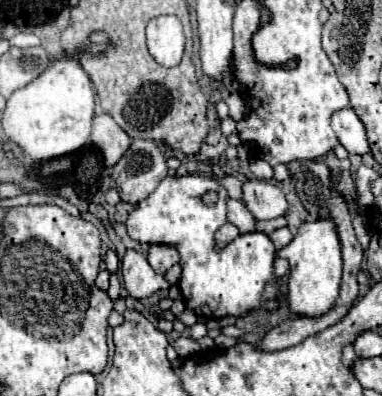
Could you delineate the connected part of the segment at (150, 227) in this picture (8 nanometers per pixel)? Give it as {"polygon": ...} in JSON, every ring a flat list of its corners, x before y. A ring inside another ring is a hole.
{"polygon":[[181,175,181,177,165,177,157,189,143,199,141,203,135,203,129,217,127,217,127,233,131,239,139,241,139,243,169,243,169,247,177,247,179,251,179,265,183,269,181,281,179,281,179,289,183,295,183,301,187,305,187,309,195,311,195,315,199,317,207,317,207,319,221,319,221,317,243,317,251,311,257,309,267,309,267,311,275,311,281,307,281,297,273,297,273,299,263,299,263,291,265,285,275,281,275,245,271,243,271,239,265,233,253,231,253,233,245,233,235,237,231,243,227,243,225,247,217,249,215,245,215,233,227,223,227,215,225,215,225,201,227,201,227,193,225,189,207,177,199,177,199,175],[207,193,217,193,217,203,207,205,203,201,203,197]]}

